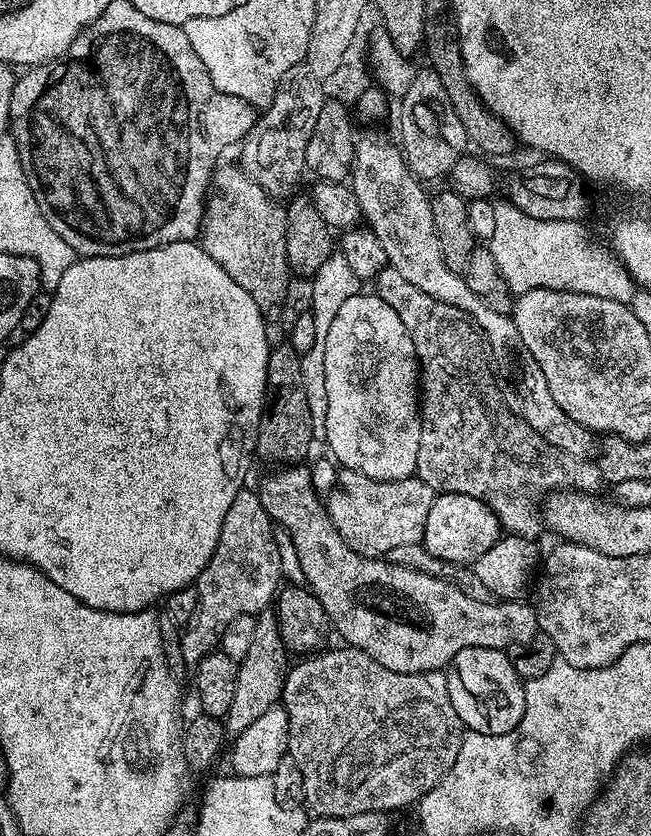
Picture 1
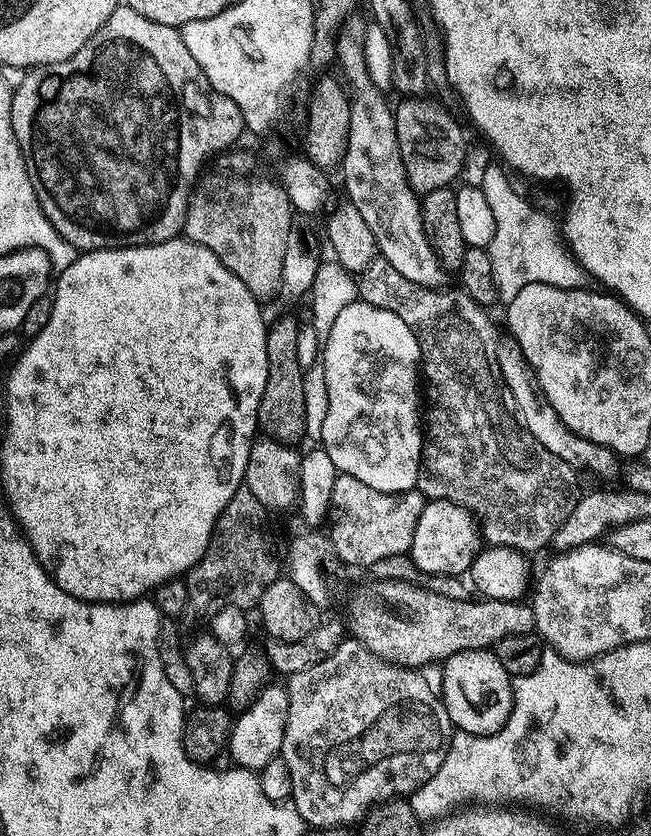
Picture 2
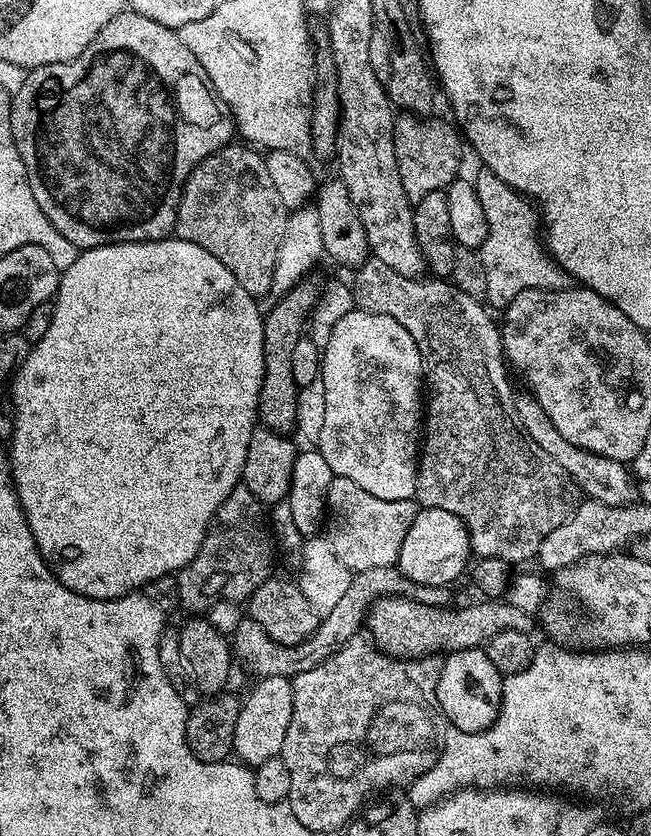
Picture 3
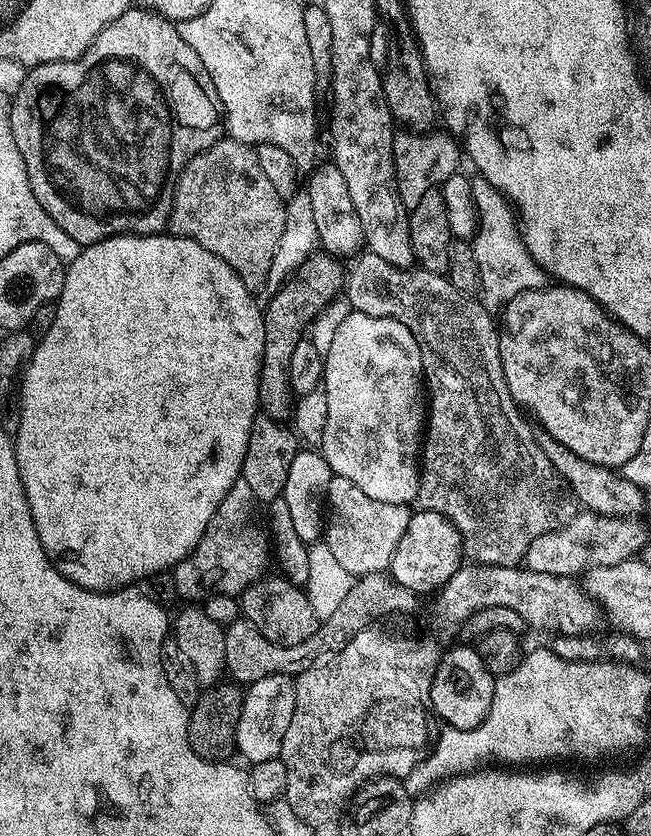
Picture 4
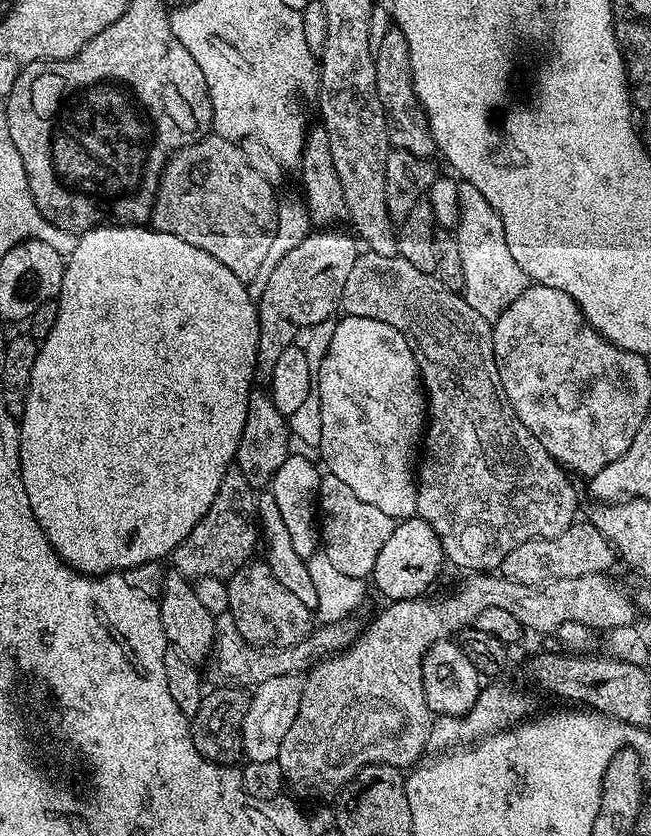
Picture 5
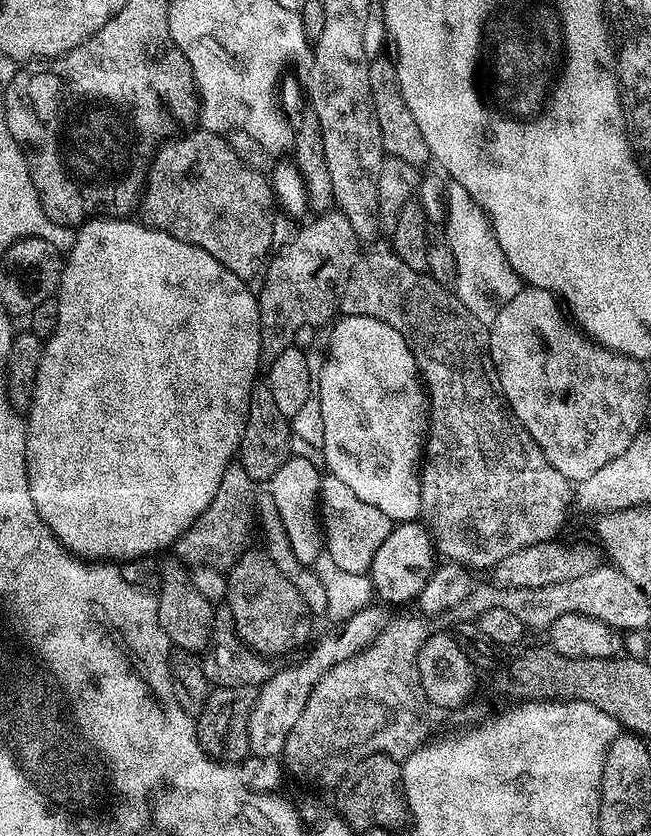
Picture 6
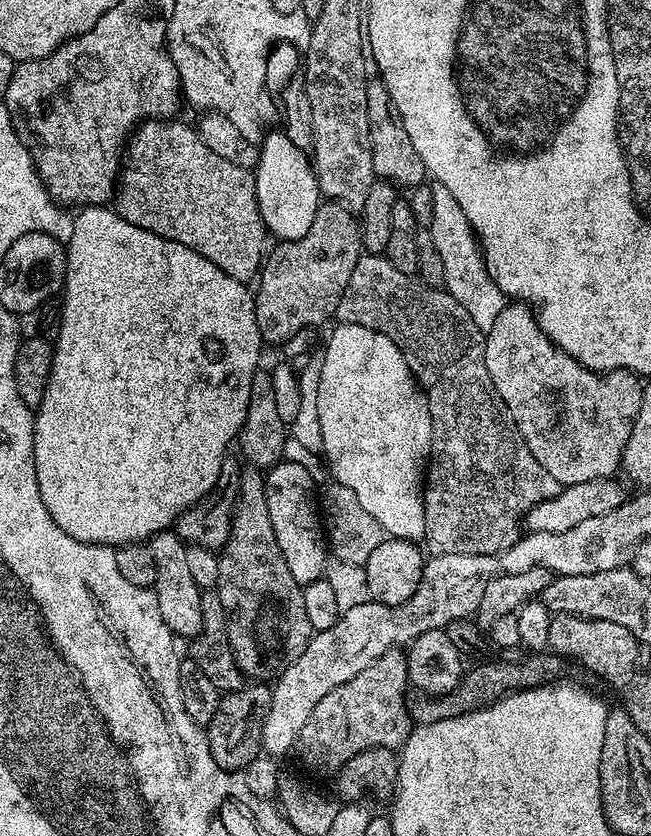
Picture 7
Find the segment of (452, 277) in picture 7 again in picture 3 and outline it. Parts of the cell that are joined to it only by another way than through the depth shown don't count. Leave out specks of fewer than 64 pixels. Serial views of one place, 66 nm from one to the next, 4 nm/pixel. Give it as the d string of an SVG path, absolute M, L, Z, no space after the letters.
M480 170L480 173L474 176L474 183L488 224L484 244L478 249L488 283L487 303L507 306L524 288L553 287L562 272L556 261L542 247L541 241L540 244L536 241L538 216L533 207L531 210L528 206L529 201L502 182L502 178L487 170Z

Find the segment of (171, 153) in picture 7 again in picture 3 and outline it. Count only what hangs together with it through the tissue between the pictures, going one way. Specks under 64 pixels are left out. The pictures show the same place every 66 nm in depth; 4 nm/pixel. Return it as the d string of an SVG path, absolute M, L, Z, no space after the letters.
M233 142L210 154L189 174L180 195L174 232L179 239L194 242L202 246L202 250L214 254L214 258L218 258L218 262L222 262L222 266L226 266L226 270L238 278L242 290L246 290L253 298L261 298L272 291L275 266L286 234L289 213L290 209L270 182L270 174L266 174L264 156L247 143Z

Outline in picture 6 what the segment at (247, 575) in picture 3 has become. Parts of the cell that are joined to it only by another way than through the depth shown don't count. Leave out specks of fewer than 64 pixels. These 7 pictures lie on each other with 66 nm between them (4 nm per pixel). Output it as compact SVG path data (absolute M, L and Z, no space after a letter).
M239 462L226 466L222 482L218 485L218 494L214 502L202 510L202 514L178 537L174 545L174 556L183 560L192 568L219 568L227 570L232 567L249 545L248 534L254 528L254 481Z

